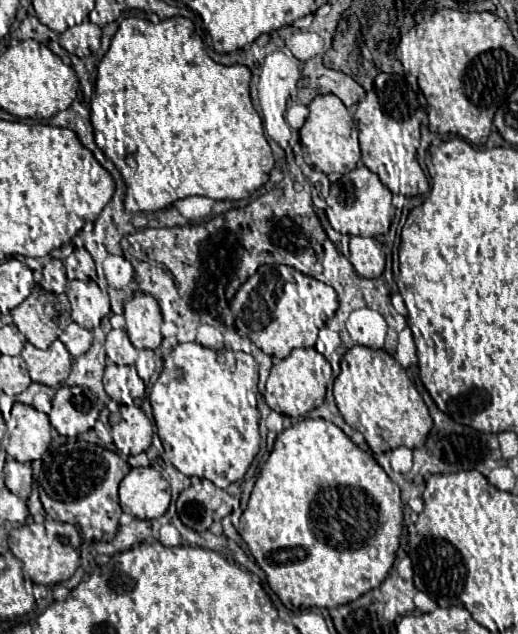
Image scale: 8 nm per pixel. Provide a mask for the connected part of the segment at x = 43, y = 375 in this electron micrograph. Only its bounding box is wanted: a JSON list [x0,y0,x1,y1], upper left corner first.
[22,339,72,387]

